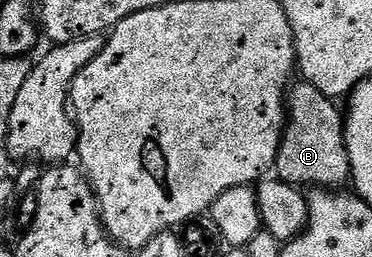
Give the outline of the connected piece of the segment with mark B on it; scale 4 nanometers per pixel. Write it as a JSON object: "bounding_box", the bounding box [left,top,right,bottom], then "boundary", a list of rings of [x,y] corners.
{"bounding_box":[274,81,351,189],"boundary":[[[308,81],[295,82],[286,94],[286,122],[284,135],[280,141],[279,153],[274,166],[277,178],[297,187],[312,185],[313,188],[338,189],[345,186],[351,178],[349,152],[346,151],[344,116],[335,106],[335,100],[320,91]]]}

